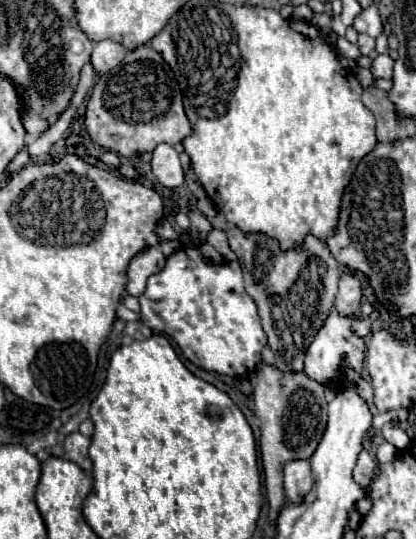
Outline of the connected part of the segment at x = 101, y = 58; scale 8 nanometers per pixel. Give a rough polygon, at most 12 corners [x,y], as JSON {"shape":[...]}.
{"shape":[[113,41],[95,43],[91,55],[97,75],[123,61],[125,51]]}

